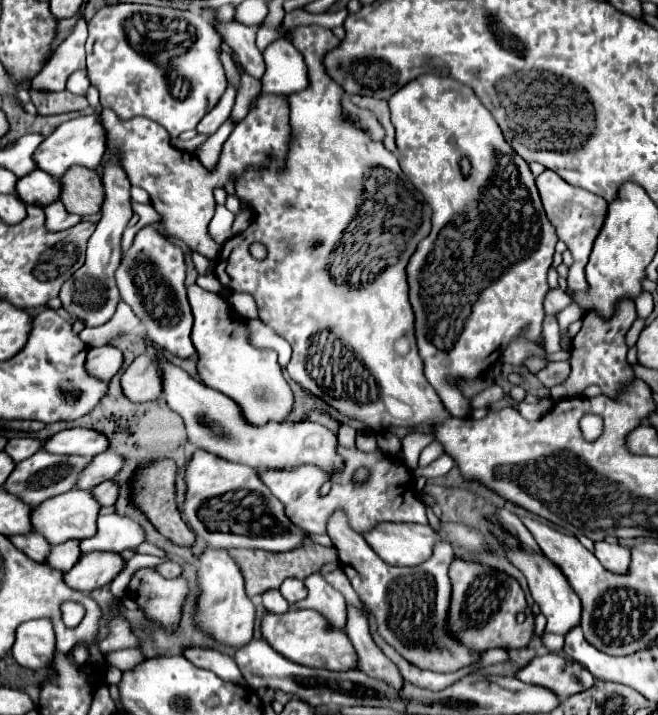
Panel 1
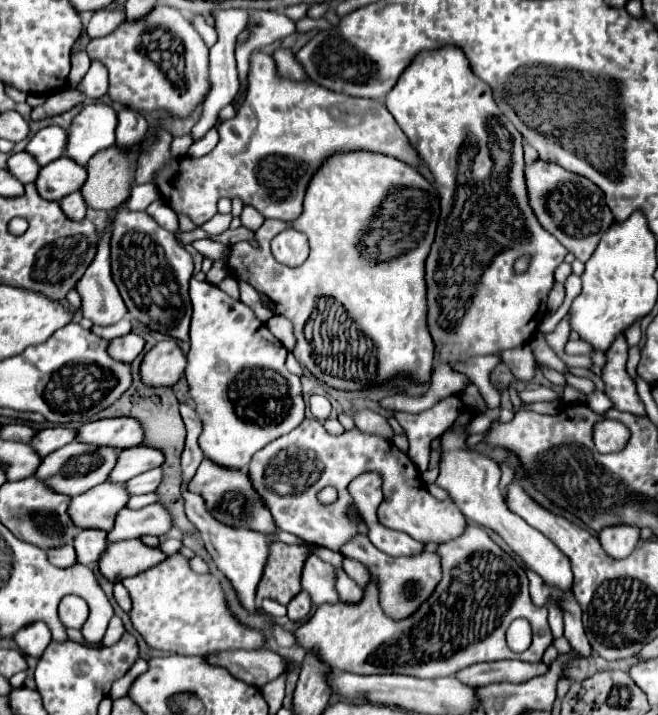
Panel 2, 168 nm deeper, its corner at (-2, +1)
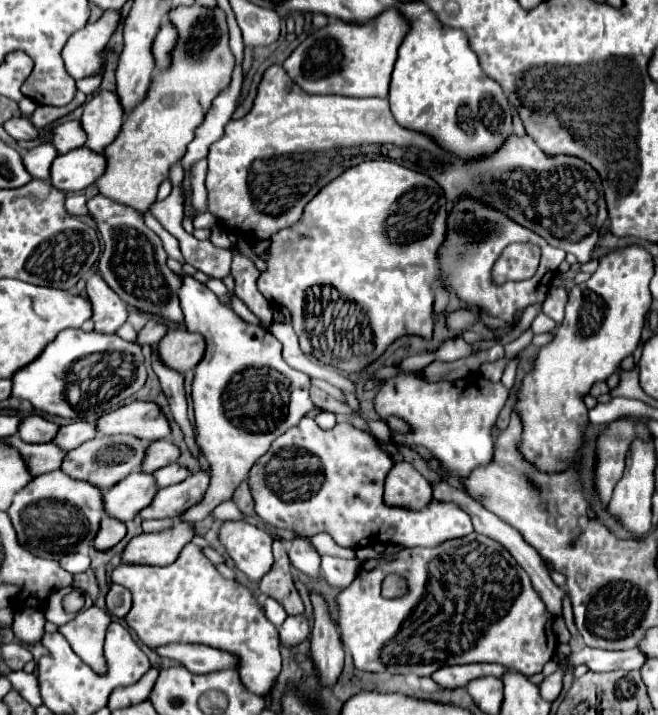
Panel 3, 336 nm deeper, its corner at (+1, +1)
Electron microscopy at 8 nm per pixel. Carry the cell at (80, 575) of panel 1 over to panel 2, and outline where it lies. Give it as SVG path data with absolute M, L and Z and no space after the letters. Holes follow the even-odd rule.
M141 539L109 543L107 551L99 559L99 569L109 581L123 581L145 569L151 569L165 561L167 555L161 547L149 547Z

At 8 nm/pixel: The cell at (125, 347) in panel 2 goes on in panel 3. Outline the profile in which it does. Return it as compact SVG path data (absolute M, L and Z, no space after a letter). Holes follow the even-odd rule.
M152 317L148 323L146 323L146 327L142 329L142 331L138 331L138 337L136 337L136 345L156 345L162 337L164 337L164 333L166 333L166 329L168 329L168 325L162 321L162 319L158 319L158 317Z

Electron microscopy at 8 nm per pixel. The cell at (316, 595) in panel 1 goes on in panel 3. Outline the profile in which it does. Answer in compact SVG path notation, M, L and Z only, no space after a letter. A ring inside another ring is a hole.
M298 537L288 543L288 557L300 573L308 577L320 577L320 555L308 539Z

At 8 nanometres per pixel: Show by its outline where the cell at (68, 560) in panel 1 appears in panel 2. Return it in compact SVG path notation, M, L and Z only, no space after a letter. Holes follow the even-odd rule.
M83 529L75 537L75 549L77 549L79 563L83 563L83 565L97 563L97 559L107 549L107 531L101 531L101 529Z

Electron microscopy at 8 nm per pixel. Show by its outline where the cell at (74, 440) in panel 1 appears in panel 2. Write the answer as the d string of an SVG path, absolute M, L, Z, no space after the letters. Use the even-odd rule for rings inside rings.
M111 417L83 425L77 437L85 443L119 445L125 449L143 443L143 427L133 417Z

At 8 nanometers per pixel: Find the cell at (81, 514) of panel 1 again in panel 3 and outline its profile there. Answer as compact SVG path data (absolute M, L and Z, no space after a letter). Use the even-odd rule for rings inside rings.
M136 469L124 481L104 491L104 511L116 521L132 521L152 501L156 489L152 475Z

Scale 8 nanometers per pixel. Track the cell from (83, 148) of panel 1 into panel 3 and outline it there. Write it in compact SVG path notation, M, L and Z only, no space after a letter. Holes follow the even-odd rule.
M104 91L94 95L88 103L84 103L84 113L80 117L82 129L86 133L86 147L94 153L102 153L106 145L110 145L120 127L124 123L124 111L116 97L116 93Z

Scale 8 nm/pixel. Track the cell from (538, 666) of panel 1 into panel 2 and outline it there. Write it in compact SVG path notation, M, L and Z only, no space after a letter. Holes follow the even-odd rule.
M503 659L503 661L493 661L493 663L471 665L467 669L461 669L459 673L455 673L455 677L463 685L481 687L481 685L501 683L501 681L523 683L523 681L529 681L533 677L547 673L548 670L549 666L545 663L523 663L523 661L505 661Z

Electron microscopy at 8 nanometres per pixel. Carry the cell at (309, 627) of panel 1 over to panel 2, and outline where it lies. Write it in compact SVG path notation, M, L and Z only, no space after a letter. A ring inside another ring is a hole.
M467 527L467 533L459 537L459 541L447 543L437 547L435 551L441 559L443 577L435 587L433 595L407 619L391 619L383 613L379 605L379 587L371 579L363 591L363 599L359 603L325 603L319 605L313 613L311 621L301 625L295 633L297 643L303 645L307 651L317 651L319 657L331 667L339 671L351 671L359 675L383 675L383 673L397 673L397 675L413 675L419 679L435 679L435 677L449 677L473 663L483 661L499 661L499 659L519 659L529 663L539 663L545 649L553 643L553 635L549 635L547 623L547 609L535 607L529 597L529 581L521 565L505 553L483 527ZM525 617L533 625L533 643L523 653L513 653L507 647L505 631L513 619Z

